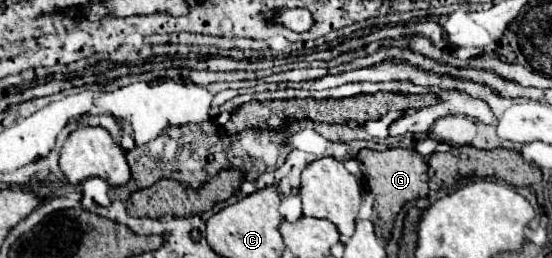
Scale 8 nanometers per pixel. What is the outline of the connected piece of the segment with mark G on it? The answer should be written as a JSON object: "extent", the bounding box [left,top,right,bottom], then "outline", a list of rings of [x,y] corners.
{"extent":[356,149,428,239],"outline":[[[362,149],[356,155],[356,161],[360,165],[360,171],[366,177],[368,189],[374,195],[374,215],[372,223],[376,227],[376,235],[382,239],[390,237],[394,217],[402,209],[406,201],[426,197],[428,195],[428,175],[426,175],[426,161],[424,157],[414,149],[386,149],[386,151],[372,151]]]}

